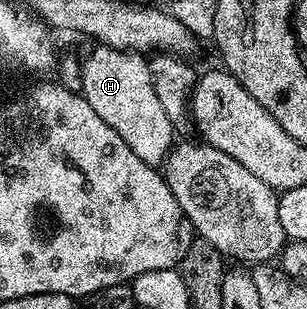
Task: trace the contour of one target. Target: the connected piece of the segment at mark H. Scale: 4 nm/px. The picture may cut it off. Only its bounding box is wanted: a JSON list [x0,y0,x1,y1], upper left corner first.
[78,46,174,166]

